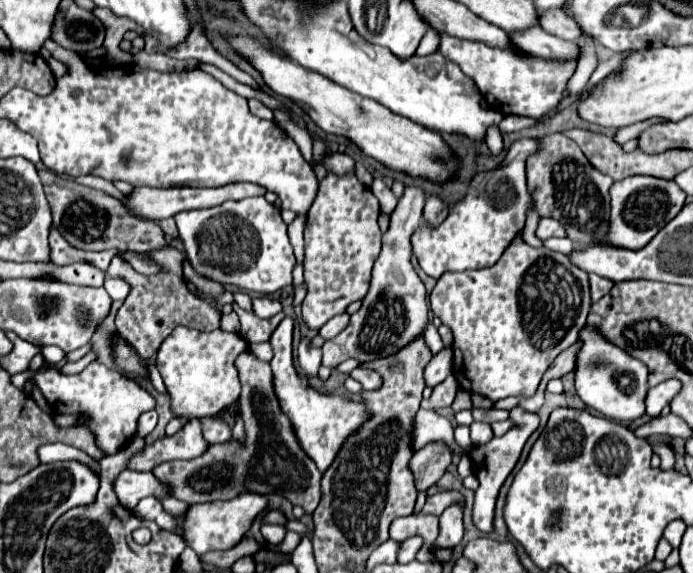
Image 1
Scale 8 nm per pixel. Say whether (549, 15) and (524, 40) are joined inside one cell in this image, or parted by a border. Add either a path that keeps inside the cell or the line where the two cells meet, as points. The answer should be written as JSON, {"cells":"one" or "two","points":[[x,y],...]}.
{"cells":"two","points":[[540,27],[542,27],[546,32],[548,32],[548,34],[553,34],[554,36],[560,37],[564,40],[569,40],[572,42],[576,41]]}

